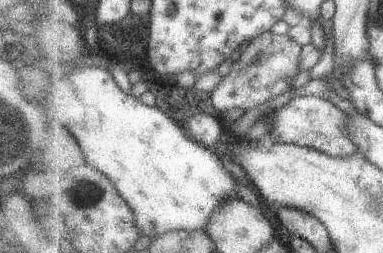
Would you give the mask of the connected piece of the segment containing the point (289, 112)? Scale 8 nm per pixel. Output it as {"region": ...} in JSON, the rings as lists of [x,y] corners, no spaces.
{"region":[[[318,95],[296,96],[288,104],[271,112],[271,131],[279,135],[280,142],[318,148],[328,155],[347,158],[360,151],[351,137],[351,118],[331,101]]]}

